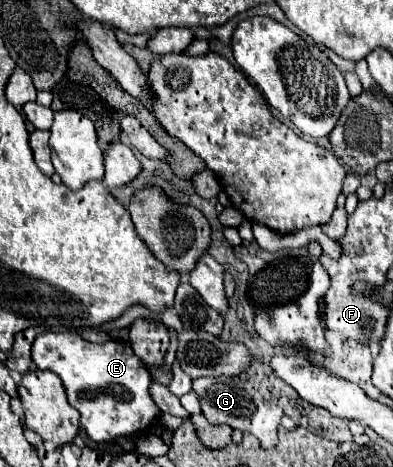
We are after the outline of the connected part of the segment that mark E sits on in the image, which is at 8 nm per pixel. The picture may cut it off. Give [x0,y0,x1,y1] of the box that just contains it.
[31,332,161,442]

